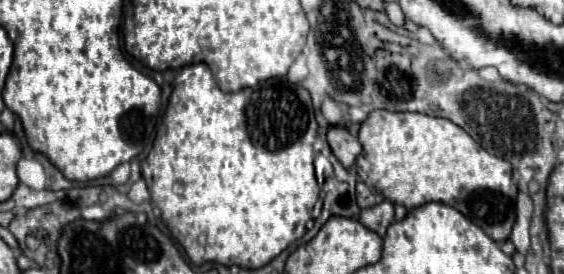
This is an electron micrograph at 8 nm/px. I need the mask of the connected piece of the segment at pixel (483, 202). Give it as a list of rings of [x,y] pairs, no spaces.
[[[373,110],[361,122],[359,142],[363,146],[362,152],[349,169],[356,171],[357,182],[361,180],[369,184],[369,188],[383,194],[389,202],[401,204],[407,210],[423,206],[427,202],[449,204],[457,208],[463,216],[473,220],[473,224],[483,228],[483,232],[495,242],[505,242],[509,238],[515,222],[515,200],[517,200],[517,186],[511,180],[511,164],[483,150],[463,128],[459,128],[451,120],[413,112]]]

